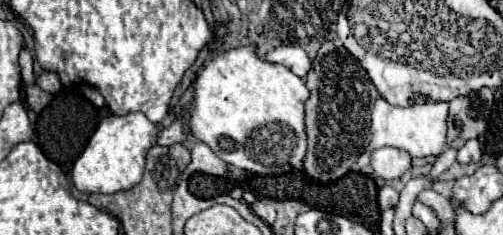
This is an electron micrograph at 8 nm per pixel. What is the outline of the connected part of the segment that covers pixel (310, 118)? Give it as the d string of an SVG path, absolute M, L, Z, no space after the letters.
M333 41L321 45L307 75L307 89L311 97L305 103L307 155L303 171L313 181L333 183L351 171L371 141L371 95L375 93L377 97L377 91L359 61L343 45Z

